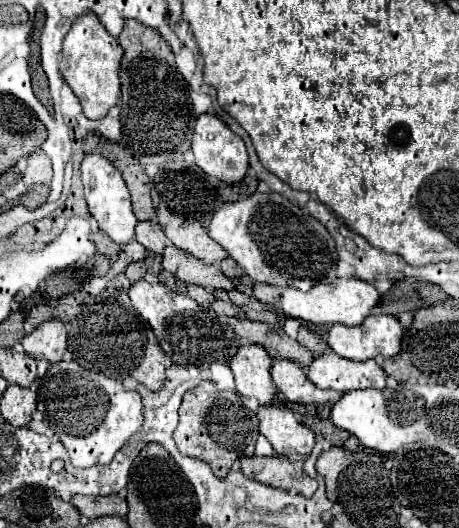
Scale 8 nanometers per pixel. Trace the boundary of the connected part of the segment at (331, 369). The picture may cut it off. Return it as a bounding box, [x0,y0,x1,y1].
[308,353,386,391]

